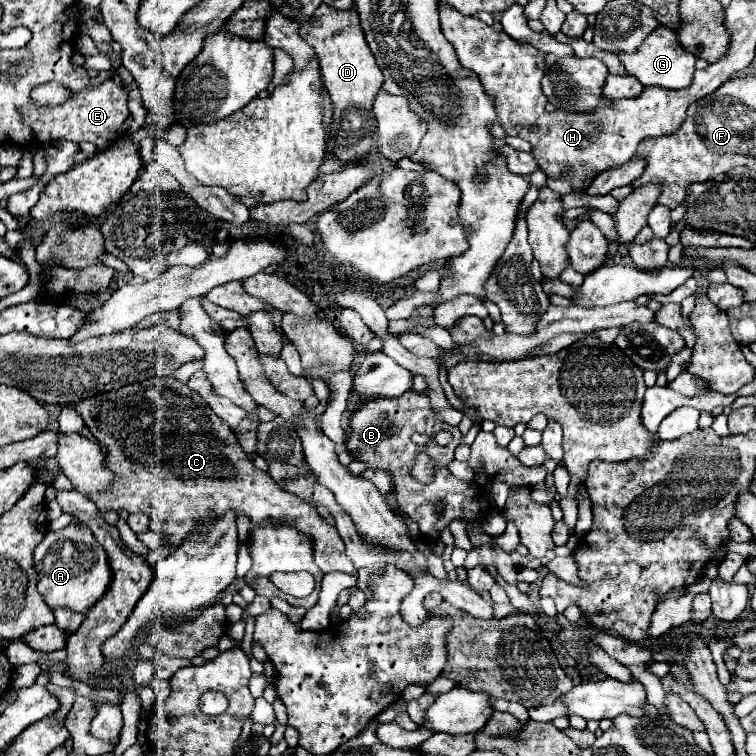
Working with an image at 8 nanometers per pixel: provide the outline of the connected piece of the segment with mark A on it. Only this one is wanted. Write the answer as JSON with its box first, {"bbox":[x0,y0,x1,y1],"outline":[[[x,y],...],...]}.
{"bbox":[34,522,112,612],"outline":[[[76,522],[44,536],[34,550],[34,568],[38,574],[38,592],[52,610],[66,608],[70,612],[86,612],[106,592],[112,580],[104,548],[88,528],[80,528]]]}

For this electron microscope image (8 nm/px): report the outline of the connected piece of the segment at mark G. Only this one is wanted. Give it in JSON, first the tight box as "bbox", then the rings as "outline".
{"bbox":[618,26,698,90],"outline":[[[658,26],[654,32],[648,34],[648,38],[640,44],[640,50],[636,52],[620,52],[618,54],[620,64],[624,66],[626,74],[636,76],[644,86],[660,86],[668,90],[686,88],[692,82],[694,74],[694,62],[698,56],[682,50],[682,46],[676,40],[676,32],[664,26]]]}

